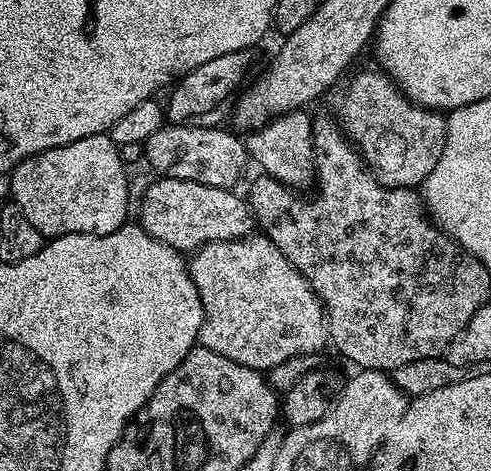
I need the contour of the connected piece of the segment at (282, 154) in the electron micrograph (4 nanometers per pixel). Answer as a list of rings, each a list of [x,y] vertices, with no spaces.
[[[303,109],[283,113],[268,121],[261,129],[248,132],[245,137],[247,156],[260,165],[266,176],[277,179],[281,184],[296,191],[310,190],[315,181],[317,150],[311,143],[312,114]]]

